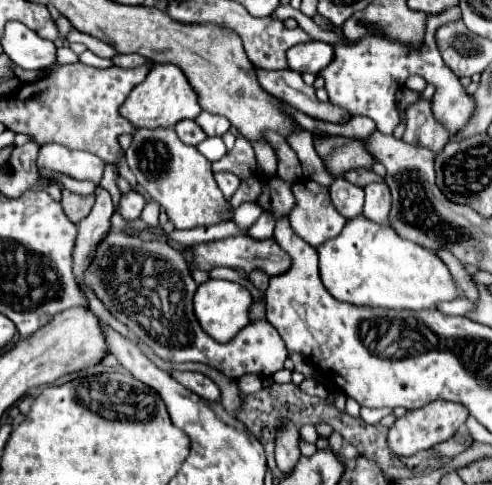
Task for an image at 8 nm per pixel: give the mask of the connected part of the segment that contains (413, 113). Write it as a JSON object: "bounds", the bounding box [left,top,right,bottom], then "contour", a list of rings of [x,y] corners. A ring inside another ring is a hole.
{"bounds":[403,99,449,153],"contour":[[[419,99],[407,109],[407,129],[403,133],[403,139],[439,153],[449,141],[449,133],[445,133],[445,129],[433,119],[431,103]]]}

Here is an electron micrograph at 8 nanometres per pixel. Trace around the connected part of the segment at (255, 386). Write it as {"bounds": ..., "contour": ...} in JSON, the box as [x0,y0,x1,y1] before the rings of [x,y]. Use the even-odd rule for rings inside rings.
{"bounds":[237,374,263,394],"contour":[[[246,374],[237,380],[240,391],[247,394],[254,394],[263,387],[262,379],[253,374]]]}

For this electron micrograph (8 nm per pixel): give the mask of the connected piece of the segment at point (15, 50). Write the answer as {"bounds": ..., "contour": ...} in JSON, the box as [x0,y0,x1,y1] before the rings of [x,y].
{"bounds":[1,21,57,71],"contour":[[[11,21],[5,25],[5,35],[1,39],[3,51],[9,59],[27,71],[47,69],[57,61],[57,47],[53,41],[47,41],[27,29],[23,23]]]}

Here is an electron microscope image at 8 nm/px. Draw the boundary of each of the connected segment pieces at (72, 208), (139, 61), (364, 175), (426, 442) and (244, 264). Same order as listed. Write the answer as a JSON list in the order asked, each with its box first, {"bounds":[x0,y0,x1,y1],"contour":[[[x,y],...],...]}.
[{"bounds":[61,189,95,223],"contour":[[[67,189],[61,191],[63,197],[61,197],[61,205],[63,205],[63,211],[65,215],[73,221],[73,223],[79,223],[81,219],[85,219],[93,207],[93,201],[95,197],[93,195],[87,195],[87,197],[81,197],[81,195],[75,195],[75,193],[69,193]]]},{"bounds":[111,55,145,67],"contour":[[[117,55],[117,57],[113,57],[111,59],[115,65],[119,65],[119,67],[139,67],[139,65],[143,65],[145,63],[145,57],[141,57],[141,55]]]},{"bounds":[343,169,383,187],"contour":[[[351,169],[349,173],[343,173],[343,177],[359,187],[365,187],[365,185],[375,183],[375,181],[383,181],[383,177],[375,175],[371,169]]]},{"bounds":[387,401,469,457],"contour":[[[433,401],[421,409],[407,411],[403,417],[399,417],[387,433],[387,445],[389,445],[389,449],[393,449],[393,453],[397,453],[401,457],[403,455],[407,457],[407,455],[413,455],[419,451],[427,451],[427,449],[435,447],[437,443],[451,439],[459,431],[459,427],[465,423],[467,415],[469,415],[469,411],[459,403]]]},{"bounds":[185,235,291,275],"contour":[[[237,235],[237,237],[229,237],[229,239],[221,239],[221,241],[213,241],[213,243],[201,243],[201,245],[193,245],[193,255],[185,253],[185,259],[191,263],[195,263],[197,269],[203,271],[211,271],[215,265],[223,265],[223,267],[239,267],[245,273],[253,271],[253,269],[263,269],[269,275],[279,275],[285,273],[285,269],[289,269],[291,265],[291,257],[289,253],[285,253],[281,249],[281,245],[277,245],[271,239],[255,239],[251,235]]]}]

